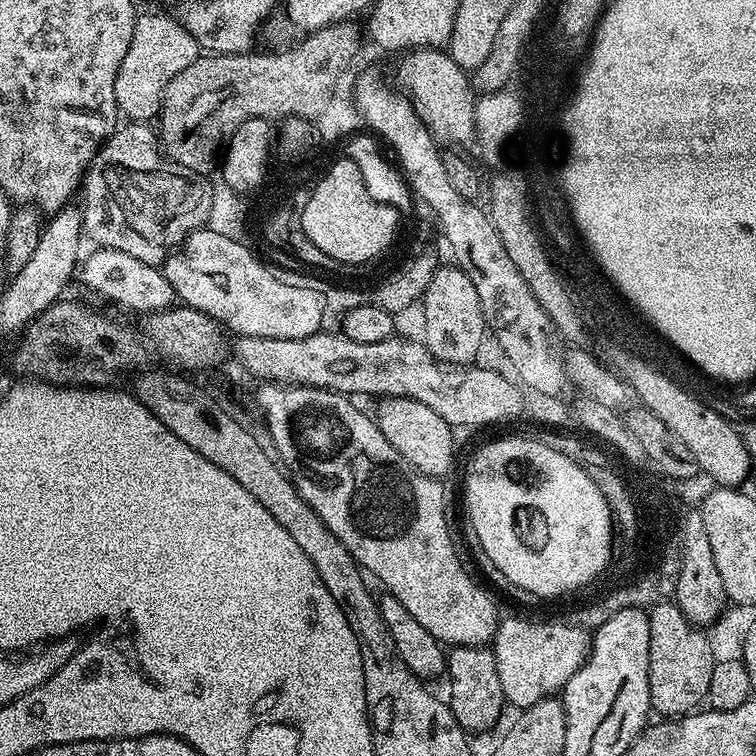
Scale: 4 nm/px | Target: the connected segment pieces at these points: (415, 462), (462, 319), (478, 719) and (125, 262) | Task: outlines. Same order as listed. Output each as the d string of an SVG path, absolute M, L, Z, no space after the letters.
M385 396L374 411L374 419L378 430L402 454L402 458L411 468L416 469L424 476L444 478L452 468L452 459L456 456L456 440L452 437L453 425L442 418L442 414L434 414L430 406L422 406L414 398L405 396Z
M459 266L452 268L437 267L436 273L430 278L430 286L422 297L424 304L424 336L422 343L429 354L435 360L439 360L445 366L468 366L473 363L472 360L480 352L480 347L484 344L486 337L486 325L482 306L478 302L478 290L474 290L474 282L461 270Z
M456 646L447 653L446 656L446 680L452 683L452 700L450 707L454 718L460 723L460 727L469 733L480 732L483 728L488 728L491 724L496 724L500 720L500 715L506 709L502 682L498 682L498 666L496 665L496 655L492 653L488 646Z
M97 247L83 257L78 268L78 280L81 280L92 292L97 292L104 300L117 304L120 308L129 308L132 312L147 314L162 312L173 307L177 299L175 290L164 278L164 273L155 264L138 262L138 258L130 258L130 254L122 254L122 250Z

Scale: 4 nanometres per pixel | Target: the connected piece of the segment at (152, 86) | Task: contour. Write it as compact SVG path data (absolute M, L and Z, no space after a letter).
M141 11L136 17L134 38L130 38L130 46L126 56L122 58L122 66L118 66L116 75L116 106L121 117L132 122L148 122L160 115L162 94L166 90L166 82L174 78L174 74L182 74L190 62L201 55L199 42L192 37L173 15L163 16L160 12Z

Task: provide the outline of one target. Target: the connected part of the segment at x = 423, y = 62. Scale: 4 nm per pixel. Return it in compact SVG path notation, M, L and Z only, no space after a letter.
M439 48L408 50L400 58L396 64L395 87L408 97L428 131L441 145L464 144L467 140L469 143L475 137L478 123L474 118L477 97L470 85L469 73L458 67L447 51Z

